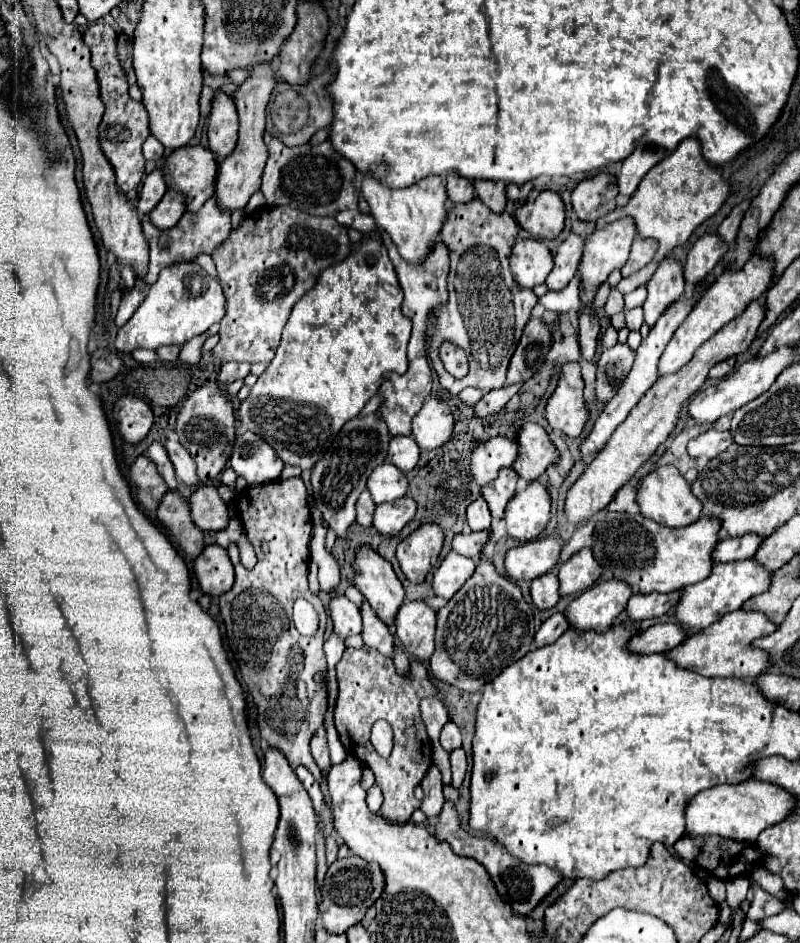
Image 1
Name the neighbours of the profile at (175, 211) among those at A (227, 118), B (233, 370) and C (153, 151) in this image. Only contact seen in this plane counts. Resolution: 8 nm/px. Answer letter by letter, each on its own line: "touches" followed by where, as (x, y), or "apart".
A: apart
B: apart
C: apart

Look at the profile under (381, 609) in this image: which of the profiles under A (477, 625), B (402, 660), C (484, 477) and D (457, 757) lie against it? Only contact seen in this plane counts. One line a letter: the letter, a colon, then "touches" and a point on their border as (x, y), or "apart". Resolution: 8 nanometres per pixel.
A: apart
B: apart
C: apart
D: apart

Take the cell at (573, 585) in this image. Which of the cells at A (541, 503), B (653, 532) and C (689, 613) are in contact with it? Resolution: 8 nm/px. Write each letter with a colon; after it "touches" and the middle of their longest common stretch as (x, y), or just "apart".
A: apart
B: touches (596, 558)
C: apart

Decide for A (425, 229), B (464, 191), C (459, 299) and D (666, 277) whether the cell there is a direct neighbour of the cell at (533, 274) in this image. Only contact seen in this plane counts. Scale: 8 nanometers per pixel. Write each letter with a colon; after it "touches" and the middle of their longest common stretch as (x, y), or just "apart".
A: apart
B: apart
C: touches (512, 272)
D: apart

